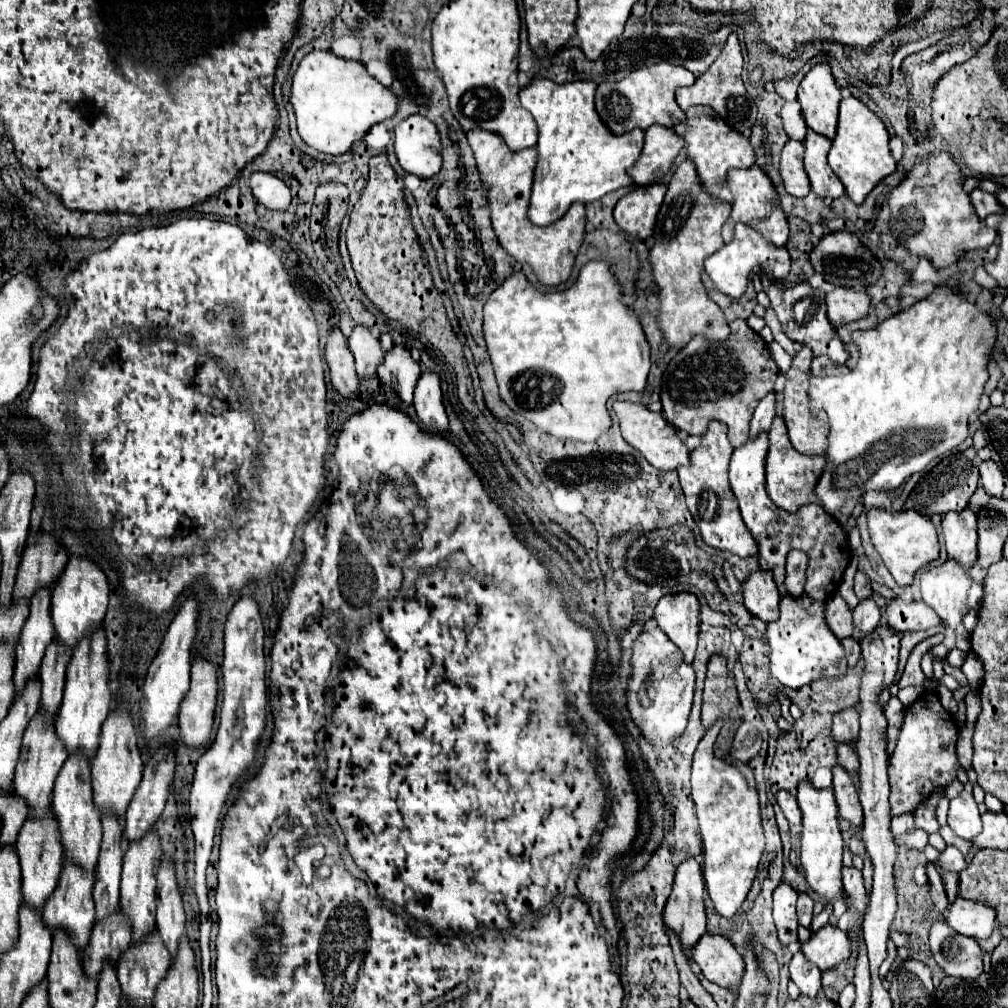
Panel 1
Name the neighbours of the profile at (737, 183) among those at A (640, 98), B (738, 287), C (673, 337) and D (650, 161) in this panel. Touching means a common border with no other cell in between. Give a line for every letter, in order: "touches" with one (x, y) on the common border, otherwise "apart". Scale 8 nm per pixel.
A: apart
B: touches (757, 231)
C: touches (724, 223)
D: apart

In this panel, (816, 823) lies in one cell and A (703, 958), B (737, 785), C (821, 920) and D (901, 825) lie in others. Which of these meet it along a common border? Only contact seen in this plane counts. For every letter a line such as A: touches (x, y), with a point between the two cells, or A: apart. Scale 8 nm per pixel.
A: apart
B: apart
C: touches (832, 906)
D: apart

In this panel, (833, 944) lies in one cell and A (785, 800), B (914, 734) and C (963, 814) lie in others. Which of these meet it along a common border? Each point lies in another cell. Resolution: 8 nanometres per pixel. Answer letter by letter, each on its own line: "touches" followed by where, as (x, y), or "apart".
A: apart
B: apart
C: apart

